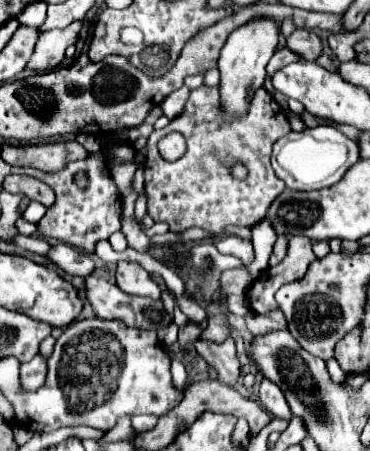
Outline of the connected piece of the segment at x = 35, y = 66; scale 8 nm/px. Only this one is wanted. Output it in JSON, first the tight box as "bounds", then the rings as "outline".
{"bounds":[25,20,85,72],"outline":[[[77,20],[77,22],[73,22],[71,26],[67,26],[63,30],[43,32],[37,40],[33,56],[29,58],[25,70],[41,72],[41,70],[51,70],[51,68],[59,66],[65,58],[67,46],[75,44],[77,34],[83,28],[83,24],[85,24],[85,20]]]}

